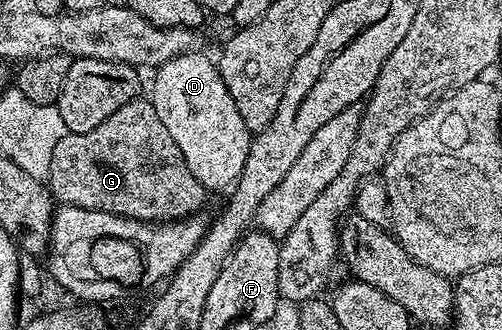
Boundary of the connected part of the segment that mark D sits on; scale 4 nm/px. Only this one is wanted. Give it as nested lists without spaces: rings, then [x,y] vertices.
[[[194,49],[171,57],[156,68],[152,75],[151,102],[155,113],[159,113],[159,121],[163,121],[167,133],[171,133],[171,141],[179,145],[179,153],[183,153],[183,161],[187,161],[187,169],[191,169],[195,181],[202,183],[209,193],[219,190],[220,187],[232,188],[243,169],[243,161],[247,161],[251,133],[243,117],[239,117],[239,109],[235,109],[235,101],[231,101],[231,93],[227,93],[227,87],[223,85],[216,62],[212,58],[208,59],[201,49]]]

